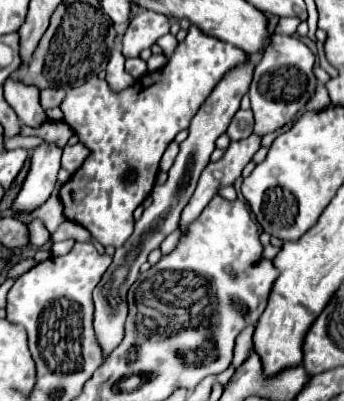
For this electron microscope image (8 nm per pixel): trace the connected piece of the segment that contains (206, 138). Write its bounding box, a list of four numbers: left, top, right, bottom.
[94,53,260,355]

